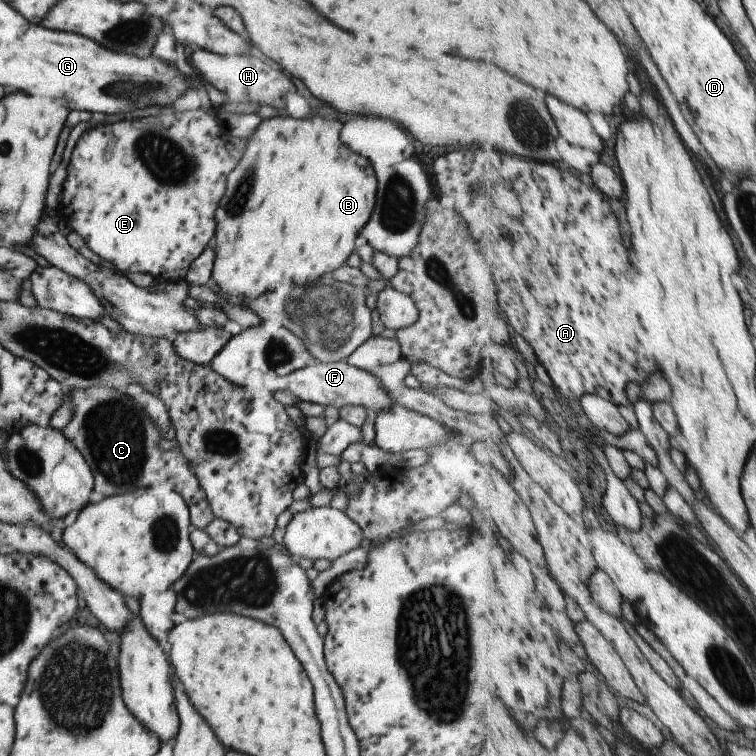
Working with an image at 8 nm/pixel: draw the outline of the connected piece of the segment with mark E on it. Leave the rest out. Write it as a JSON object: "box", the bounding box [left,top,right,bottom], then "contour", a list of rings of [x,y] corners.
{"box":[58,105,238,282],"contour":[[[207,105],[200,110],[190,112],[170,112],[170,114],[156,114],[156,116],[144,116],[138,120],[122,120],[116,124],[98,125],[84,131],[76,142],[69,165],[67,168],[66,180],[64,180],[64,196],[58,204],[58,212],[63,217],[68,228],[77,232],[88,244],[95,256],[108,260],[114,264],[120,274],[144,273],[150,274],[158,282],[179,282],[184,281],[188,269],[193,260],[196,260],[204,248],[208,247],[214,240],[216,209],[226,190],[226,178],[236,168],[238,161],[234,160],[226,146],[230,136],[227,134],[226,126],[221,119],[208,114]]]}

